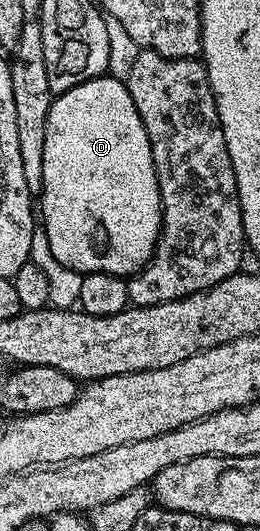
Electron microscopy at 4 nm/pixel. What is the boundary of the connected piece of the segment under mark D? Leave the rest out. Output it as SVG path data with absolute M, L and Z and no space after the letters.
M110 76L90 78L88 82L82 82L69 88L52 101L49 108L49 124L45 124L45 164L43 165L41 201L43 201L41 225L49 236L49 248L53 248L53 256L57 256L57 260L61 260L61 264L65 264L65 268L73 268L82 275L105 272L106 274L130 276L138 274L151 259L159 239L159 231L163 229L163 205L155 175L153 156L149 148L149 136L145 132L145 124L141 124L141 116L137 116L137 108L129 96L126 81Z

